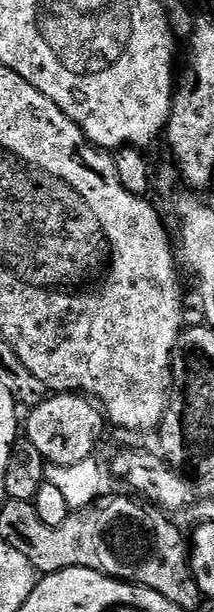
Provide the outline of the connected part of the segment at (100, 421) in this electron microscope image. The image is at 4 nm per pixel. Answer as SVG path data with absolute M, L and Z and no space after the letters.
M53 393L28 410L29 418L24 418L23 433L39 450L49 465L74 465L90 460L101 432L107 429L107 418L90 398L80 393Z

